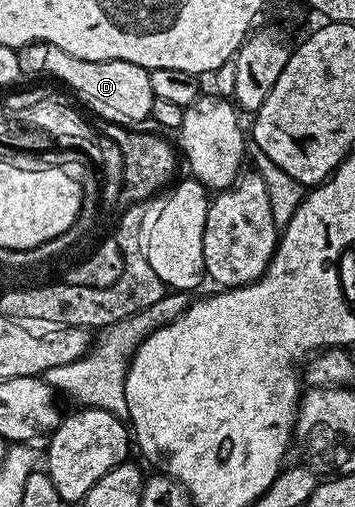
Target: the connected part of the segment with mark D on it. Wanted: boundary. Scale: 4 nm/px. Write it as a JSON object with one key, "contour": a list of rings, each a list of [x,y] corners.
{"contour":[[[36,41],[34,45],[25,45],[18,50],[19,72],[48,73],[59,81],[64,81],[75,92],[75,97],[91,113],[96,113],[99,121],[112,121],[118,125],[139,127],[151,116],[151,108],[155,102],[153,87],[149,84],[149,72],[137,63],[125,63],[121,59],[112,61],[90,61],[77,59],[77,55],[69,55],[69,51],[61,51],[61,47],[47,45],[44,41]]]}

